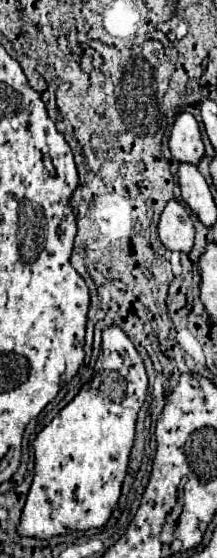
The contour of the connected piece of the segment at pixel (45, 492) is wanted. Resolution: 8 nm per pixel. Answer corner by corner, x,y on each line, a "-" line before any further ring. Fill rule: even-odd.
109,327
103,331
103,345
95,365
95,375
81,391
65,405
55,419
37,435
35,447
35,477
27,493
21,521
17,533
21,537
51,539
55,535
65,535
71,531
87,531
103,527
117,507
121,485
127,475
129,451
133,447
137,413
147,397
147,373
141,355
133,347
131,339
119,329

